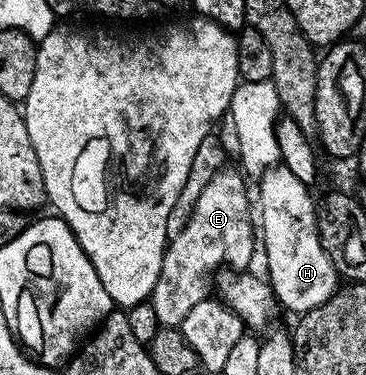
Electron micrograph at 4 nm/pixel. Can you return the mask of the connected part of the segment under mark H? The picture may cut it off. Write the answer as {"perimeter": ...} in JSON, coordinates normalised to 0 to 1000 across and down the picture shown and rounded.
{"perimeter":[[[760,435],[708,472],[713,504],[697,533],[713,541],[708,629],[724,637],[724,704],[735,712],[730,747],[743,760],[754,808],[798,837],[825,837],[883,816],[926,765],[926,739],[904,688],[883,667],[866,611],[866,544],[847,493],[817,485],[784,443]]]}

